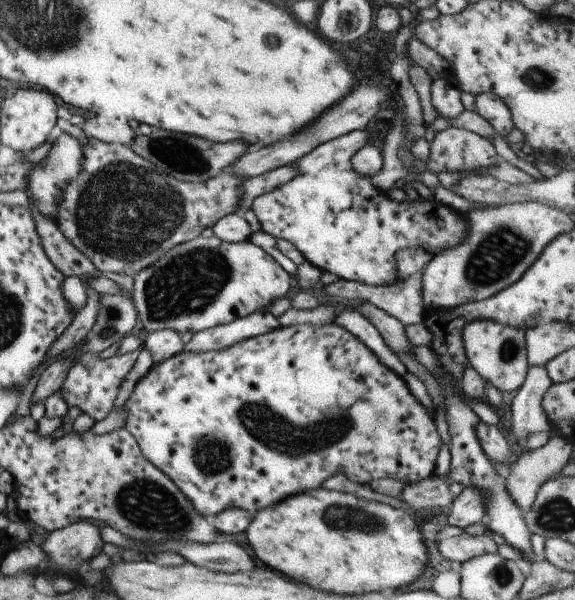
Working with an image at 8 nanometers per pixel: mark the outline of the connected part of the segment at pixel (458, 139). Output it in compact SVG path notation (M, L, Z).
M447 126L445 129L435 132L434 135L435 137L429 143L429 157L427 157L427 169L431 173L468 171L469 174L473 174L477 169L487 169L491 165L499 165L499 161L501 161L490 141L468 130Z

